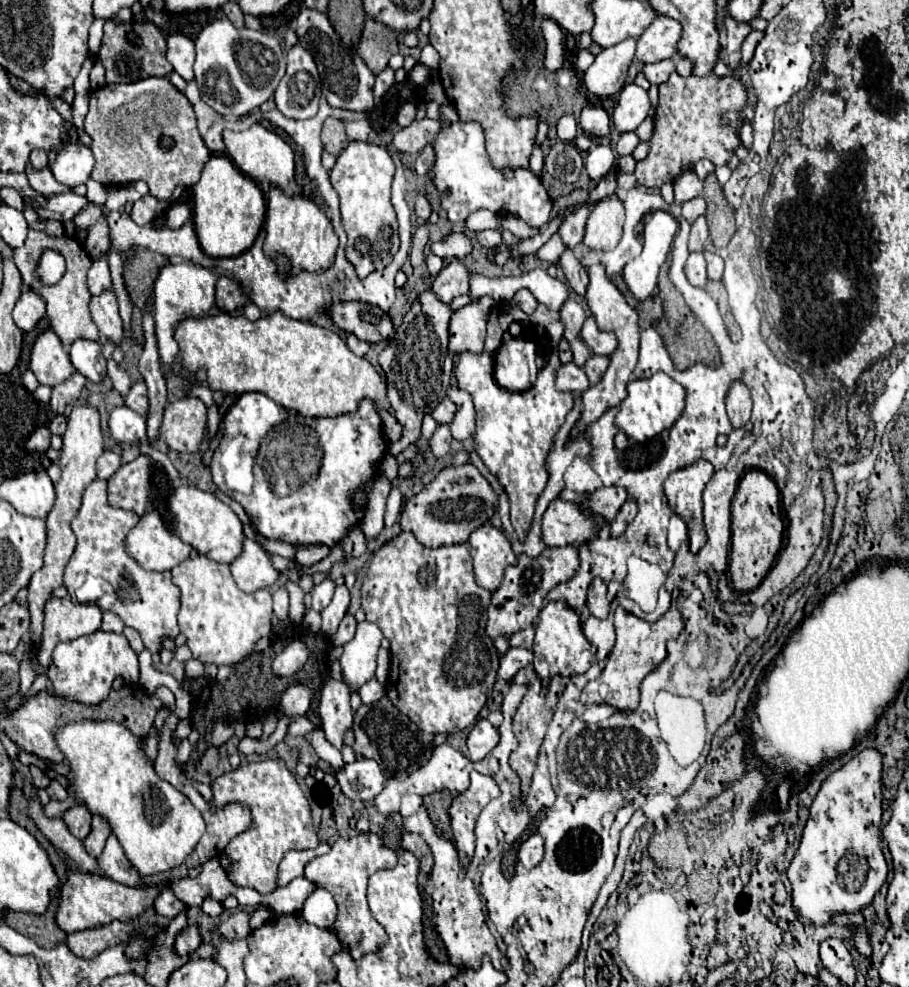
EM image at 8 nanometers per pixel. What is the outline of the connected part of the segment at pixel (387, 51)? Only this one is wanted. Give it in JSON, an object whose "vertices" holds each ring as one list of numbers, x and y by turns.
{"vertices":[[366,18,362,40,358,46,358,56,366,62,372,74,382,72,388,66,392,54,398,52,398,36,392,28]]}

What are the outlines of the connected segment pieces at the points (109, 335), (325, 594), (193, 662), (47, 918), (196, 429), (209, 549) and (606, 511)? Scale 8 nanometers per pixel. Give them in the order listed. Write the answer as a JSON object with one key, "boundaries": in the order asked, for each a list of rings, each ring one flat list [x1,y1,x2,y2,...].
{"boundaries":[[[106,290,102,296,94,296,90,302,92,318,100,332,100,342,122,342,122,320,118,314,118,300,114,296,114,290]],[[324,580,318,586,314,586,314,590,312,590,312,610,322,612,330,604,334,588,336,588,336,584,332,580]],[[190,658,186,662,186,676,190,676,190,678,204,676,204,664,200,660,196,660,196,658]],[[58,900,50,902,44,916,26,914,26,912,8,912,6,924,24,936,30,936,36,944,40,944,44,948,52,948,52,946,62,944,68,936,56,924,56,910,58,910]],[[180,398,166,406,160,434,176,452,192,454,200,450,200,444,206,438,206,422,208,408,200,398]],[[180,486,170,496,168,508,176,520,180,538,186,544,190,544,192,548,196,548,200,554,204,554,216,562,224,562,224,564,230,564,240,556,242,544,246,538,242,522,232,512,232,508,228,504,224,504,222,500,218,500,212,492,204,492,196,486]],[[610,486,610,488,598,488,592,498,586,502,586,506,606,518,606,522,612,522,620,506,626,502,628,494,622,486]]]}

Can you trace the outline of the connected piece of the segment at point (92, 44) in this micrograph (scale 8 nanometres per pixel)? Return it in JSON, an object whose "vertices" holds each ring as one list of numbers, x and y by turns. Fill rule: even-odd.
{"vertices":[[96,18,92,28,90,28,90,40,88,40,88,50,90,54,96,54,100,50,100,42,102,42,102,28,104,28,104,18]]}

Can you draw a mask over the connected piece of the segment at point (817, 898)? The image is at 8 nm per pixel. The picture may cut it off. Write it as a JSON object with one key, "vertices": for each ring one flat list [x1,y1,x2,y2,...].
{"vertices":[[866,748,822,782,810,806,810,818,804,826,798,852,786,872,792,882,794,910,800,912,802,922,826,924,830,916,836,912,848,914,858,912,860,908,872,902,874,894,886,882,888,874,880,842,880,822,882,822,882,758,878,750]]}

